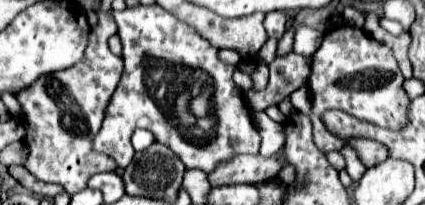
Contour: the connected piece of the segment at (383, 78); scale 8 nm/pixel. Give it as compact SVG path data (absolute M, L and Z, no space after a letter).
M337 26L331 32L325 34L319 50L313 54L311 62L311 76L309 76L309 90L311 90L311 102L313 102L313 140L319 150L341 150L341 146L349 144L359 150L361 160L367 168L383 162L387 158L385 146L381 146L375 140L369 138L349 138L341 140L339 136L331 134L327 126L323 124L323 114L327 110L341 110L347 114L353 114L359 120L373 122L375 126L383 126L389 130L399 130L401 124L405 124L405 114L409 108L409 96L403 90L403 74L397 66L397 60L393 58L391 50L371 38L367 32L363 32L357 26Z

